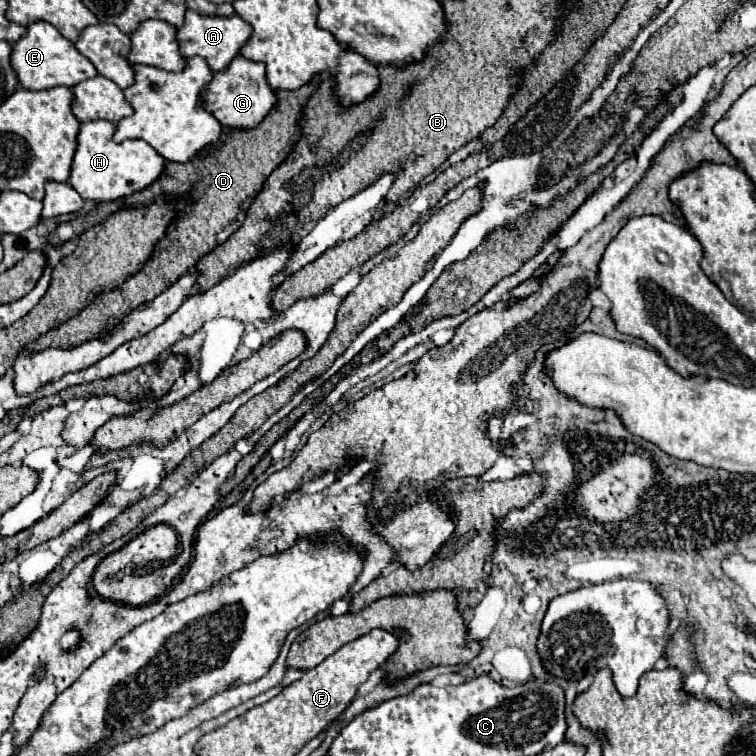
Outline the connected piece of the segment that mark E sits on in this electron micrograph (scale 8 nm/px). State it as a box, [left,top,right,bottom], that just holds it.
[11,22,97,90]

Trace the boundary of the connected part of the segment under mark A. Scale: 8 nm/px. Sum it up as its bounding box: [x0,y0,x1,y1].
[177,10,251,72]

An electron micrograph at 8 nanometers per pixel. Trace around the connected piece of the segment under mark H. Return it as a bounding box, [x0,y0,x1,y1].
[69,120,165,202]

